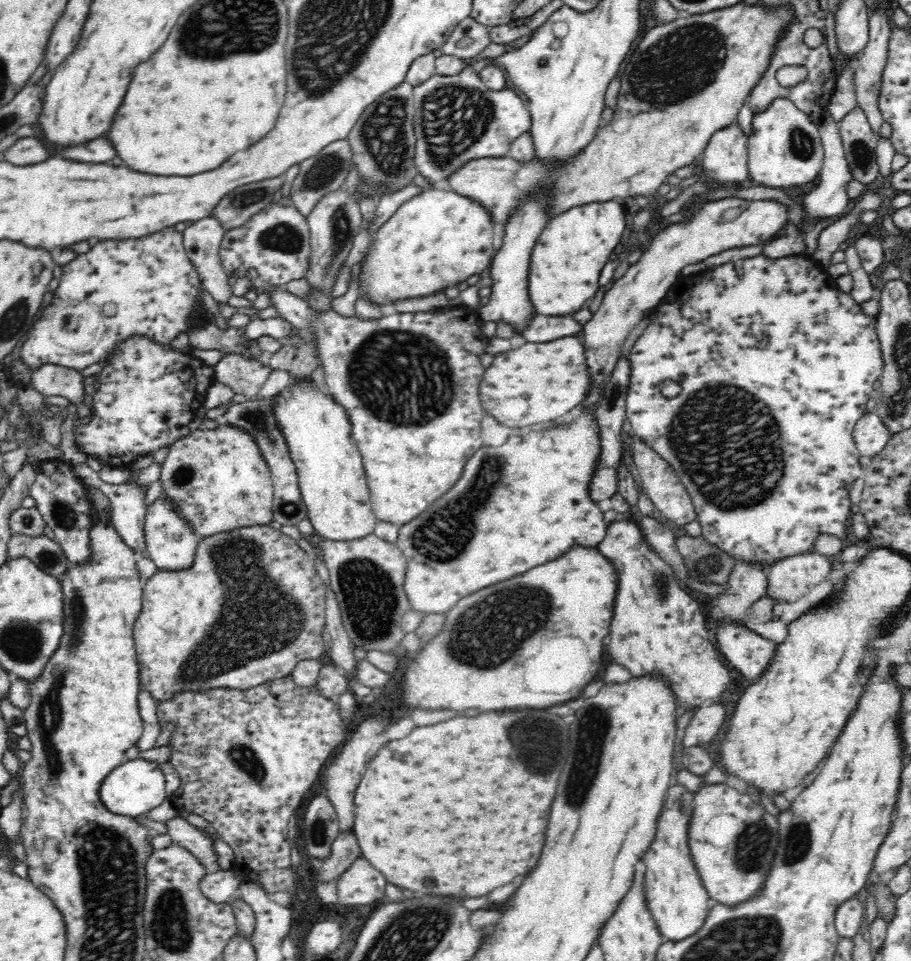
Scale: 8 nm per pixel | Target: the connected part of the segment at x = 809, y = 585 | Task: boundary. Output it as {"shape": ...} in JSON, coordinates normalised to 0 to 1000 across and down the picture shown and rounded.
{"shape":[[[896,574],[856,583],[856,585],[853,585],[849,590],[840,594],[842,609],[839,620],[843,620],[845,624],[856,627],[870,627],[878,624],[878,622],[889,618],[890,613],[898,610],[898,608],[909,606],[909,599],[913,597],[914,588],[908,579]]]}

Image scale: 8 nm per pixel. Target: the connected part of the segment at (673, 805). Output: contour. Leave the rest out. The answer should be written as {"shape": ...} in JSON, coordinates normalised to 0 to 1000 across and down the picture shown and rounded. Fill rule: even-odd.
{"shape":[[[746,816],[734,819],[718,874],[711,882],[712,887],[704,894],[708,899],[706,930],[710,946],[721,968],[735,981],[746,980],[764,972],[774,960],[782,941],[756,884],[756,860],[762,827],[763,825]]]}

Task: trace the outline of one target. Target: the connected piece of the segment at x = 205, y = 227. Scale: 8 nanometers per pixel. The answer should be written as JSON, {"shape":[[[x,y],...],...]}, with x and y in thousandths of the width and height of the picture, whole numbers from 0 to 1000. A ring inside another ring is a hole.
{"shape":[[[234,225],[212,230],[211,235],[200,241],[200,255],[218,286],[220,296],[244,316],[249,316],[255,307],[255,298],[241,279],[238,265],[247,241]]]}

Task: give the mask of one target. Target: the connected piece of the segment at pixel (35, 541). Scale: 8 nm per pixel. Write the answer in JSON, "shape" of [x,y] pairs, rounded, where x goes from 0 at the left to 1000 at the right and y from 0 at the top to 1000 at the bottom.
{"shape":[[[13,555],[8,564],[8,579],[30,579],[42,591],[55,597],[68,600],[74,593],[75,583],[68,569],[49,557],[29,558]]]}

